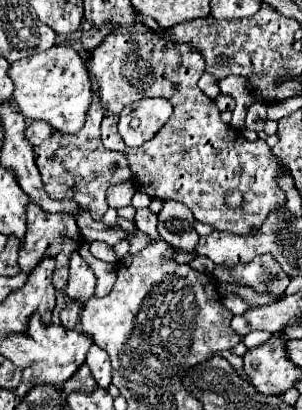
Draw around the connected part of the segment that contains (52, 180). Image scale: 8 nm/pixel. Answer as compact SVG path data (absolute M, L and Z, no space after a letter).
M93 93L93 101L91 101L91 107L89 107L89 113L87 113L87 121L85 121L85 125L79 133L63 135L59 131L53 131L51 125L47 125L43 121L33 121L25 131L27 139L33 143L35 161L37 161L39 173L43 177L43 185L45 185L47 195L51 199L73 199L73 201L77 201L85 211L91 213L91 217L95 221L101 221L105 211L109 209L107 201L105 201L107 189L115 183L123 183L123 181L131 179L131 171L127 169L127 159L123 157L123 153L109 151L109 149L103 147L103 141L101 141L101 135L99 135L101 121L103 121L101 101L99 101L97 93Z

